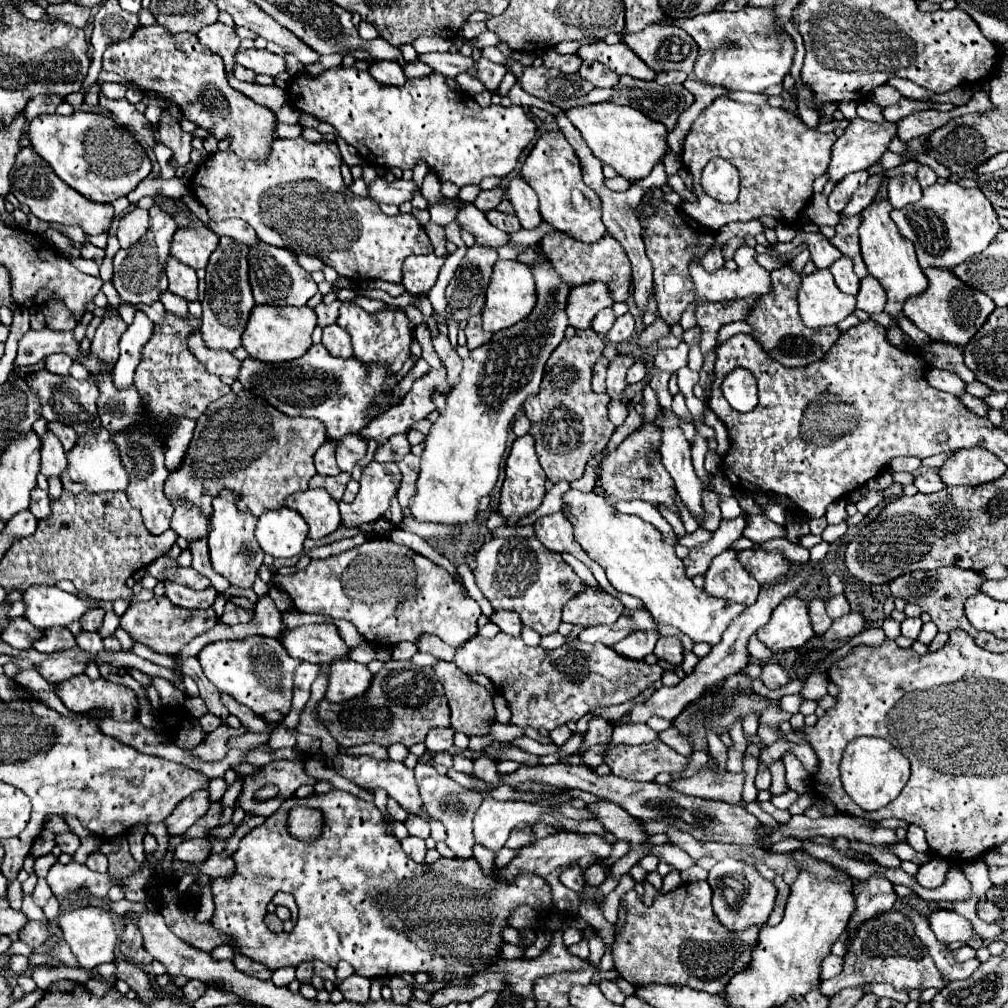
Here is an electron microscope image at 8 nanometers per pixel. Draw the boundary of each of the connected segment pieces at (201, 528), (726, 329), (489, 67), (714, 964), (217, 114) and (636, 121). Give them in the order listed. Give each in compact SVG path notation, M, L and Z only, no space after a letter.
M176 505L174 515L172 515L172 529L184 537L184 539L200 539L208 535L208 519L196 511L196 507L188 505Z
M737 321L723 325L718 333L717 346L738 333L751 334L752 327L745 321Z
M480 59L480 63L478 63L478 73L476 73L476 77L486 85L486 89L488 91L496 91L498 89L498 85L500 85L500 81L502 81L502 77L506 75L506 67L504 65L498 65L498 63L492 63L492 61L488 61L488 59Z
M684 883L676 891L656 895L654 903L650 907L644 907L638 893L632 889L622 897L622 903L628 907L628 919L622 927L622 933L618 937L618 945L614 949L614 965L626 981L630 981L636 987L648 985L648 983L662 983L662 985L686 985L698 991L706 993L720 993L724 989L724 983L744 967L748 961L748 955L752 951L752 943L756 943L758 929L744 931L740 935L728 935L720 923L716 923L712 913L712 889L708 883Z
M162 25L140 27L130 39L118 41L118 43L112 43L106 47L104 59L102 59L102 69L118 73L126 83L132 83L144 95L158 95L162 99L174 101L182 109L182 115L188 121L192 121L196 127L208 131L218 141L230 139L230 151L236 153L240 159L254 159L258 163L264 163L272 151L272 143L278 139L276 115L270 109L254 103L244 93L232 89L224 77L224 65L220 63L220 57L214 55L212 51L208 51L206 47L202 47L194 33L174 34Z
M594 103L594 105L568 109L566 117L582 133L594 157L606 165L612 165L618 171L618 175L630 181L648 177L652 167L658 165L668 153L666 127L662 123L648 119L644 113L632 107L622 107L614 103Z

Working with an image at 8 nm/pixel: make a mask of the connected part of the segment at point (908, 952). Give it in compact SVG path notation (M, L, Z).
M888 911L882 917L872 919L872 923L860 927L856 937L848 945L842 973L836 975L834 979L822 981L820 993L832 997L844 987L858 987L868 983L890 983L894 985L894 989L906 993L920 987L942 989L946 985L944 975L938 971L936 963L928 955L926 945L912 933L908 925L910 923L898 911Z

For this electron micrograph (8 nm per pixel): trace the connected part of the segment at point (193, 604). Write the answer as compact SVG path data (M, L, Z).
M164 581L164 589L166 589L166 597L178 605L178 607L186 607L186 609L208 609L214 599L216 599L216 589L208 587L202 591L172 583L172 581Z

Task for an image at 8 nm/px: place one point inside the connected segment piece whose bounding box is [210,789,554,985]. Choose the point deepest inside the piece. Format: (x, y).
(360, 899)

